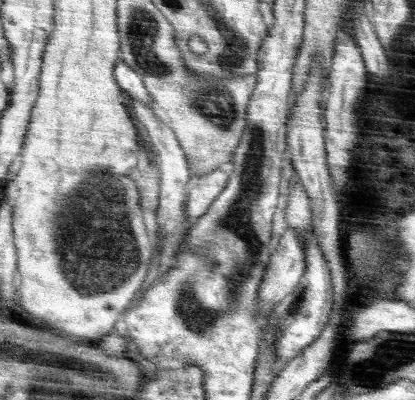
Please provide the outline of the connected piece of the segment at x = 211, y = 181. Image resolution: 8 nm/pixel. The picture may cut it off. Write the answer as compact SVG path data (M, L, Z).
M214 170L206 175L192 177L186 184L185 219L196 223L227 187L230 176L222 170Z

